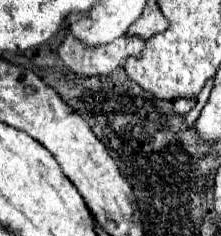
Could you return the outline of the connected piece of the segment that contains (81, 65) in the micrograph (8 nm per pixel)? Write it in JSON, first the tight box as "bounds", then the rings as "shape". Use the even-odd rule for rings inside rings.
{"bounds":[57,36,141,76],"shape":[[[67,36],[57,54],[77,76],[107,76],[115,68],[123,66],[129,56],[139,56],[141,48],[141,40],[129,40],[127,36],[121,36],[121,40],[115,40],[105,48],[85,48]]]}

